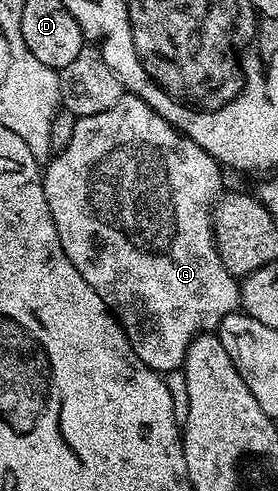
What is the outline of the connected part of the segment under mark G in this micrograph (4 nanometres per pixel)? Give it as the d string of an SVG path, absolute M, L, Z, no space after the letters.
M126 92L119 99L119 103L115 103L115 107L110 107L108 111L99 111L99 115L78 117L71 141L43 169L47 207L51 211L51 219L55 219L55 231L59 231L59 243L67 259L75 263L75 271L79 271L79 275L83 275L83 279L91 283L91 291L95 291L95 295L99 295L99 299L103 299L106 307L115 314L131 347L135 347L135 355L139 355L139 359L143 359L147 367L162 375L180 370L185 364L187 347L193 342L193 338L198 333L216 330L224 317L238 308L241 300L238 278L231 276L223 267L219 251L213 242L211 214L213 202L223 189L221 173L223 174L222 166L211 155L207 155L207 151L199 147L199 143L183 136L175 126L167 123L167 119L163 119L163 115L156 113L151 106L143 103L143 99L131 92Z

